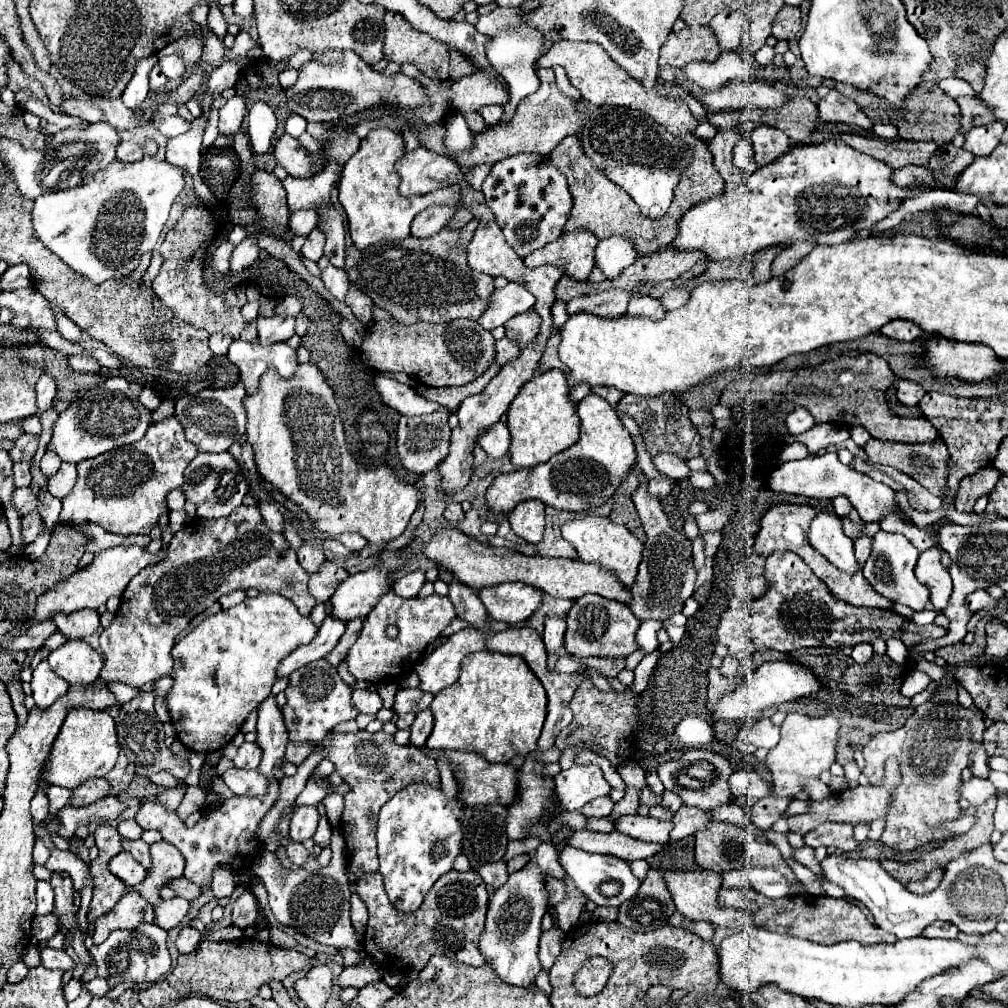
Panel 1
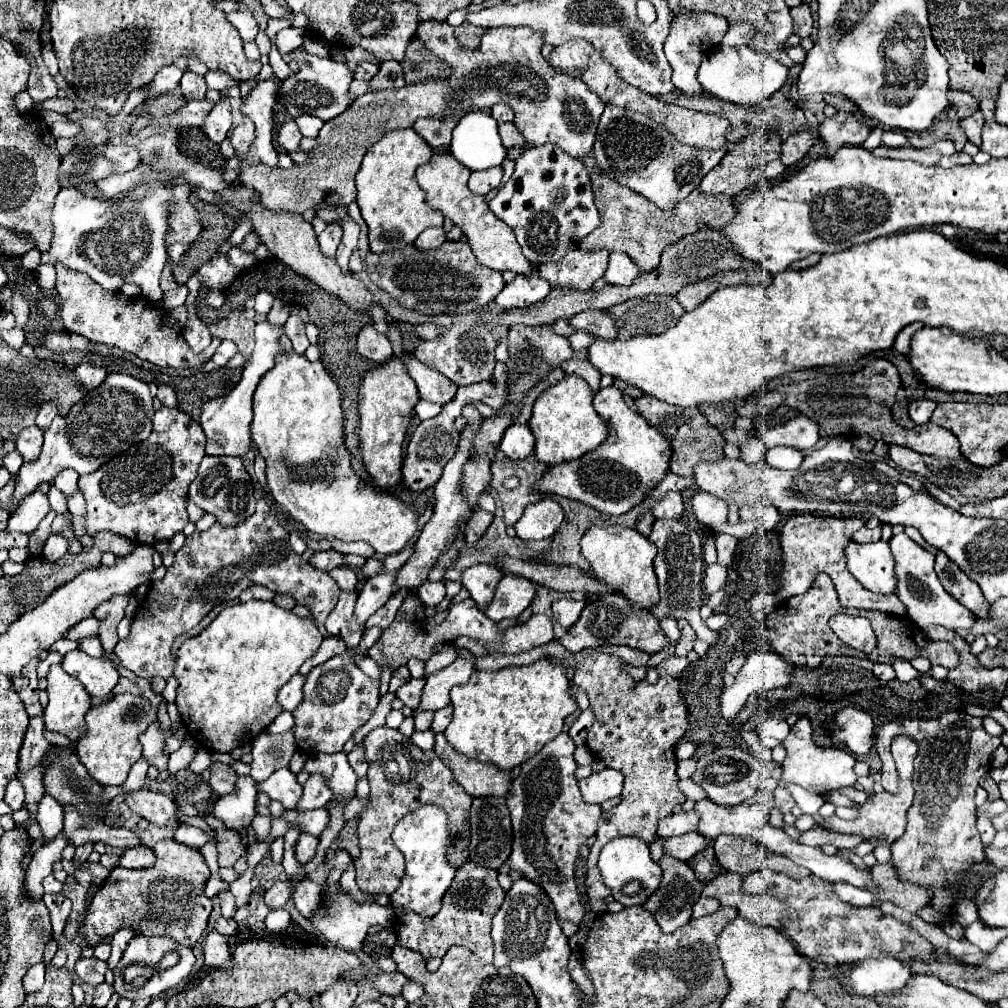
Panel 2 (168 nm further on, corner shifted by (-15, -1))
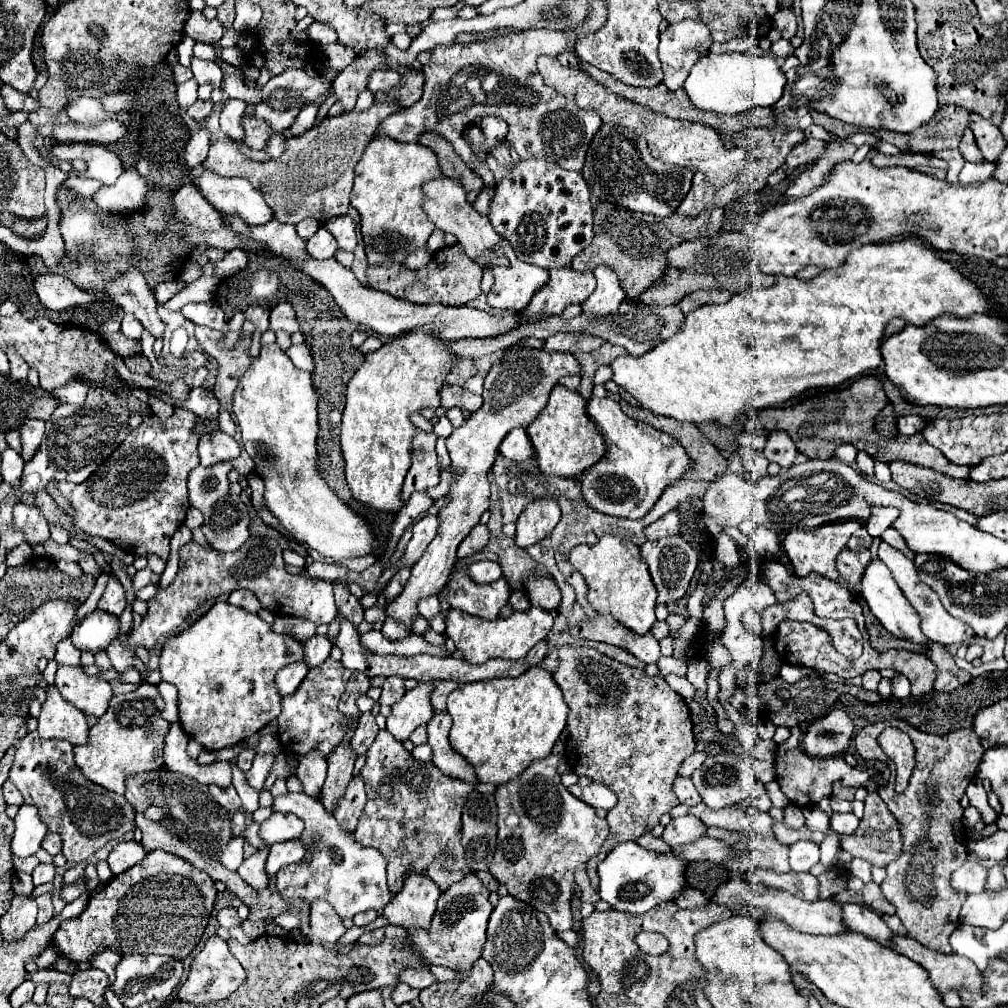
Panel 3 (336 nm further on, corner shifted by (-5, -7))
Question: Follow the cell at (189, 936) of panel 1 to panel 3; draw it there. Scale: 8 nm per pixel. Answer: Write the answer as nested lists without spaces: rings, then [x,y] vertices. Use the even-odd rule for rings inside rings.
[[[210,937],[204,945],[204,949],[194,957],[192,965],[190,965],[190,973],[188,979],[184,981],[184,985],[178,991],[178,997],[182,1001],[188,1003],[196,1003],[196,1005],[204,1005],[204,1003],[212,1003],[212,1001],[220,1001],[226,999],[228,995],[232,995],[240,983],[246,979],[246,973],[242,969],[242,965],[236,961],[236,957],[228,951],[228,945],[224,939],[220,937]]]

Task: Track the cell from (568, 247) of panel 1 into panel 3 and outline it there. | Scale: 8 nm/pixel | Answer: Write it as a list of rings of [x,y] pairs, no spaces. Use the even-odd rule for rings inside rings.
[[[572,267],[550,269],[550,279],[546,287],[540,287],[532,303],[526,307],[524,317],[536,315],[560,315],[568,305],[582,303],[596,287],[596,279],[592,271],[574,271]]]

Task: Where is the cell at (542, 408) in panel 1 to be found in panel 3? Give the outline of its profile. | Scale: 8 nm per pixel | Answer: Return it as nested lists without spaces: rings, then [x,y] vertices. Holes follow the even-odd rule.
[[[556,385],[550,393],[546,407],[538,413],[534,423],[526,427],[526,433],[534,445],[534,455],[538,459],[538,467],[544,475],[556,477],[576,477],[592,467],[606,453],[604,437],[588,417],[586,399],[564,385]]]

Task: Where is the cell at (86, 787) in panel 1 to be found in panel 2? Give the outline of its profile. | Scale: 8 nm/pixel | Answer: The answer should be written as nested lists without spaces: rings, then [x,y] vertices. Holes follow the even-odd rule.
[[[150,789],[134,791],[134,793],[128,793],[126,803],[130,805],[132,811],[136,811],[138,815],[142,815],[144,819],[148,819],[158,827],[180,823],[180,817],[176,813],[178,811],[176,803],[162,793],[154,793]]]

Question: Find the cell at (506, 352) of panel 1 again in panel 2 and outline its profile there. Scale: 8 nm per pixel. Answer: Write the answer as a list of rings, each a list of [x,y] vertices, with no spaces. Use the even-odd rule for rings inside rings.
[[[498,363],[494,373],[492,373],[492,379],[488,383],[476,383],[476,385],[470,385],[470,387],[458,387],[458,393],[456,397],[444,405],[442,413],[432,417],[432,419],[426,419],[422,421],[416,431],[414,431],[414,437],[410,439],[408,443],[408,449],[406,449],[406,459],[404,459],[404,467],[402,467],[402,473],[404,473],[404,485],[410,489],[410,491],[426,491],[428,487],[432,487],[440,477],[442,477],[442,471],[444,471],[444,465],[452,459],[456,447],[458,447],[458,439],[460,439],[460,433],[454,429],[454,419],[460,415],[462,407],[470,401],[476,401],[480,397],[484,397],[484,403],[490,405],[492,409],[498,409],[504,405],[504,393],[506,393],[506,365],[504,363]]]

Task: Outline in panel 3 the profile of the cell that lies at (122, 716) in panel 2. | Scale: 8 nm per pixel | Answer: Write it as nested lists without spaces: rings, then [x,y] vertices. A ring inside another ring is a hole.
[[[142,683],[136,691],[126,695],[114,695],[108,711],[90,727],[86,745],[74,747],[76,767],[92,783],[124,795],[124,779],[142,771],[158,771],[164,765],[162,747],[170,723],[160,717],[164,701],[158,689],[150,683]]]

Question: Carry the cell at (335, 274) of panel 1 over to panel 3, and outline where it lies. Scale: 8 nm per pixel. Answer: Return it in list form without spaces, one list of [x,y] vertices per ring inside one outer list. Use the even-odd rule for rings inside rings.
[[[348,215],[334,217],[324,223],[324,227],[334,235],[340,251],[354,251],[356,247],[356,227]]]

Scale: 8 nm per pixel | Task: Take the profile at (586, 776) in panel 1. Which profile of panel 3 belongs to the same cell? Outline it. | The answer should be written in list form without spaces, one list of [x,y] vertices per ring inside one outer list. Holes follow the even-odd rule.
[[[592,781],[590,785],[582,787],[582,785],[572,785],[568,787],[568,791],[578,797],[580,801],[584,801],[586,805],[594,807],[594,809],[612,809],[616,805],[616,795],[614,791],[608,787],[608,785],[602,785],[602,783],[596,783]]]

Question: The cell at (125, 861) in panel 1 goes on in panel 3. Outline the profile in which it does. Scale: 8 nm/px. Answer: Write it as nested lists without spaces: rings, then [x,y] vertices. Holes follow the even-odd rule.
[[[122,841],[108,855],[108,865],[110,865],[114,875],[120,875],[126,869],[134,867],[136,863],[140,863],[144,857],[146,857],[146,851],[142,849],[140,843],[136,843],[136,841]]]

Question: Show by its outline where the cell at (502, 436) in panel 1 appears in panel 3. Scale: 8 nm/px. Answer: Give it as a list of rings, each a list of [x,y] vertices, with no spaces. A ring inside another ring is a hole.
[[[514,429],[510,431],[510,435],[504,437],[504,441],[500,443],[500,455],[504,455],[510,461],[526,461],[528,457],[532,457],[532,443],[526,435],[524,429]]]

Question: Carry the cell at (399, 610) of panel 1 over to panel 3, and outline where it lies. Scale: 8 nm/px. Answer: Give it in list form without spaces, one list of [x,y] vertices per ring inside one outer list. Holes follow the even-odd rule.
[[[530,607],[526,611],[514,611],[508,619],[486,621],[474,615],[468,615],[458,609],[450,609],[446,615],[446,637],[450,637],[456,647],[464,653],[464,659],[480,665],[490,659],[520,659],[524,657],[538,641],[544,641],[548,631],[552,629],[554,615],[548,611],[540,611],[538,607]]]

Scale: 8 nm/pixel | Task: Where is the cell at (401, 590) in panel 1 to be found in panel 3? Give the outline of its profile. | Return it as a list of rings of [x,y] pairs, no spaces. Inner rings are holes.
[[[430,595],[430,597],[426,597],[426,599],[420,599],[420,603],[418,603],[418,613],[420,613],[424,619],[434,617],[438,611],[440,611],[440,603],[438,603],[438,597],[436,597],[436,595]]]

